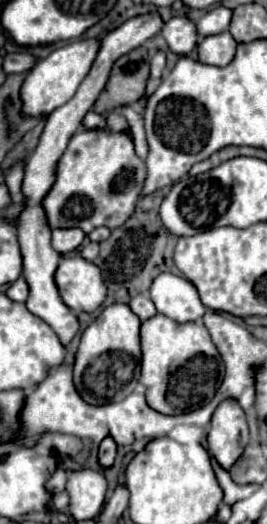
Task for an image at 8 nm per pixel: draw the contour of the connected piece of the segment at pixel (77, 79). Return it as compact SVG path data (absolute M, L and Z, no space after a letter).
M80 39L74 43L68 43L56 51L52 51L46 59L36 63L30 73L26 75L22 87L20 87L20 101L22 101L22 115L36 117L36 115L48 115L56 107L64 105L72 95L76 93L82 79L88 75L94 57L98 53L100 43L96 39Z

